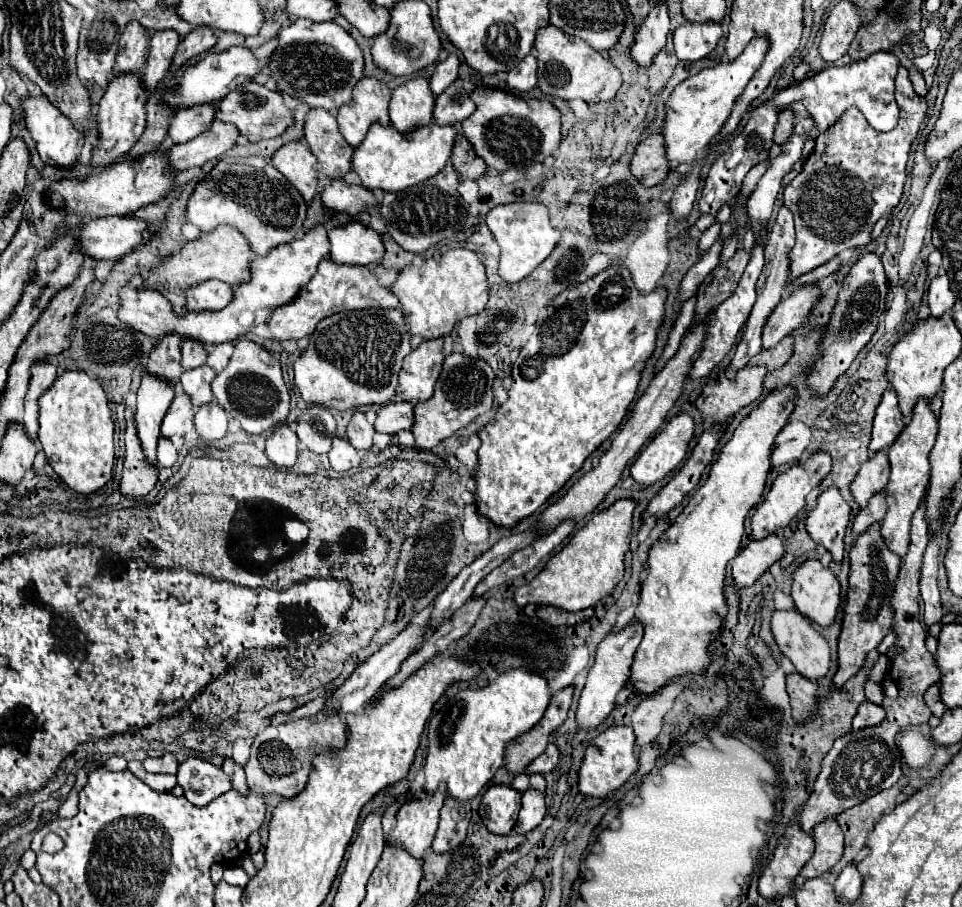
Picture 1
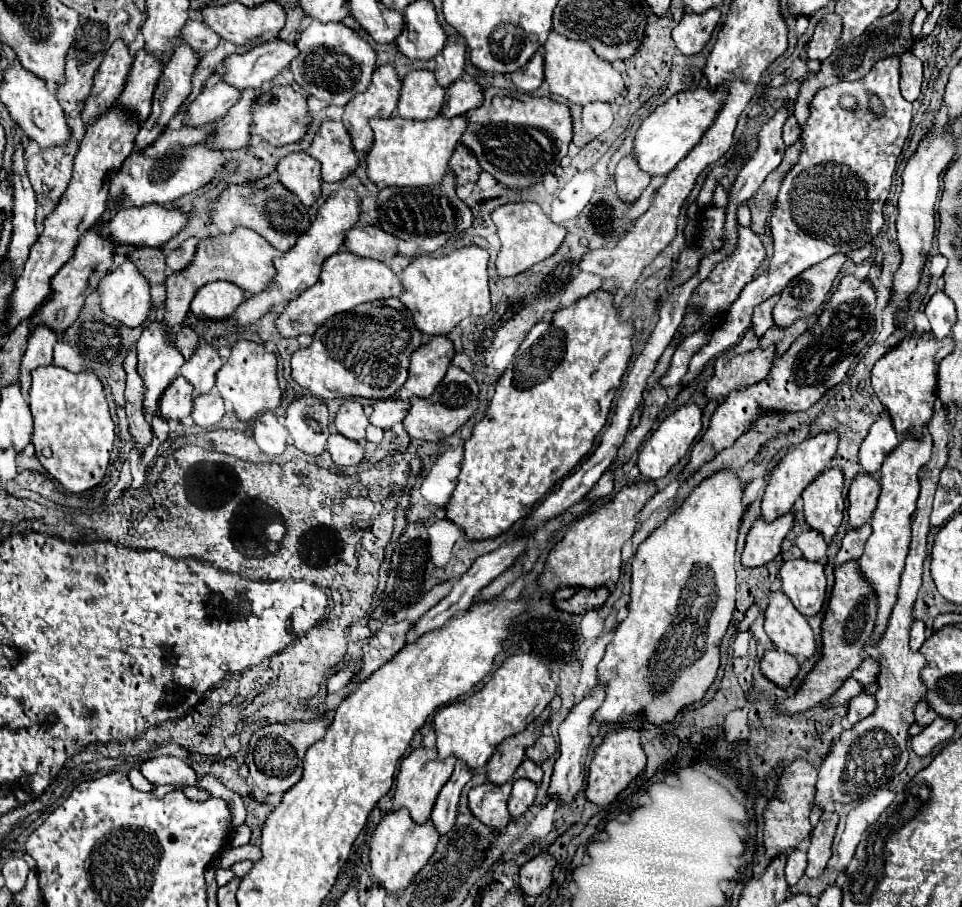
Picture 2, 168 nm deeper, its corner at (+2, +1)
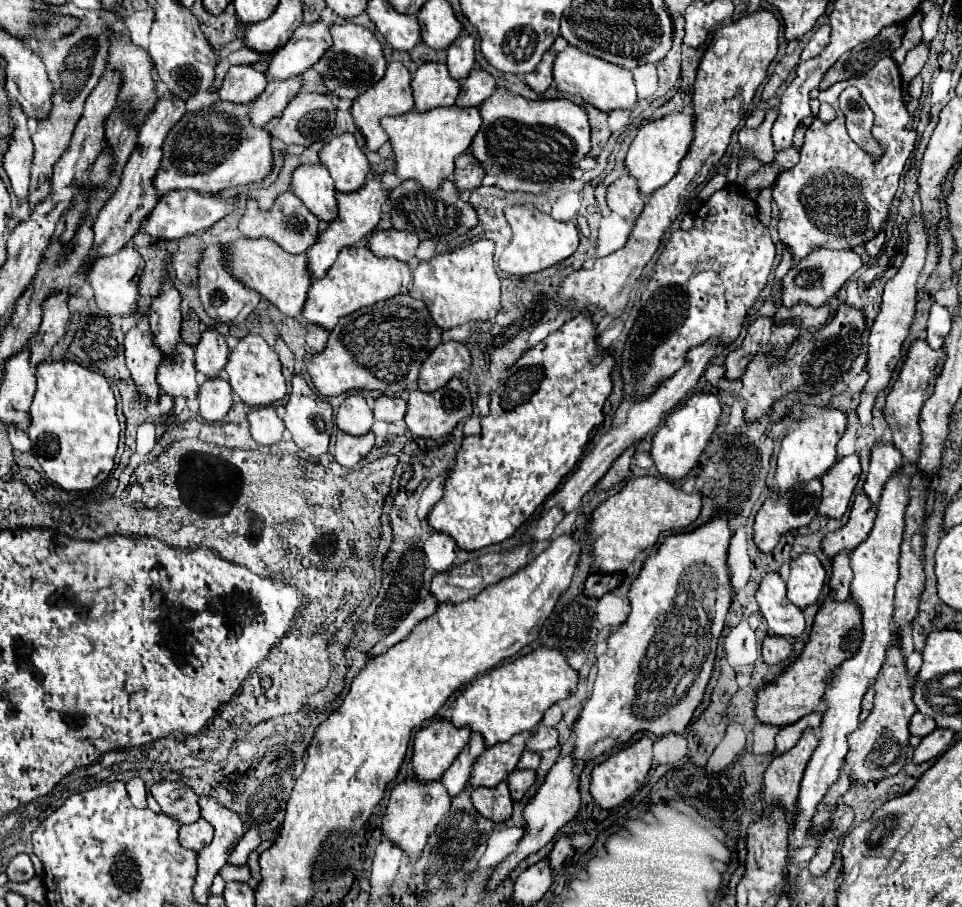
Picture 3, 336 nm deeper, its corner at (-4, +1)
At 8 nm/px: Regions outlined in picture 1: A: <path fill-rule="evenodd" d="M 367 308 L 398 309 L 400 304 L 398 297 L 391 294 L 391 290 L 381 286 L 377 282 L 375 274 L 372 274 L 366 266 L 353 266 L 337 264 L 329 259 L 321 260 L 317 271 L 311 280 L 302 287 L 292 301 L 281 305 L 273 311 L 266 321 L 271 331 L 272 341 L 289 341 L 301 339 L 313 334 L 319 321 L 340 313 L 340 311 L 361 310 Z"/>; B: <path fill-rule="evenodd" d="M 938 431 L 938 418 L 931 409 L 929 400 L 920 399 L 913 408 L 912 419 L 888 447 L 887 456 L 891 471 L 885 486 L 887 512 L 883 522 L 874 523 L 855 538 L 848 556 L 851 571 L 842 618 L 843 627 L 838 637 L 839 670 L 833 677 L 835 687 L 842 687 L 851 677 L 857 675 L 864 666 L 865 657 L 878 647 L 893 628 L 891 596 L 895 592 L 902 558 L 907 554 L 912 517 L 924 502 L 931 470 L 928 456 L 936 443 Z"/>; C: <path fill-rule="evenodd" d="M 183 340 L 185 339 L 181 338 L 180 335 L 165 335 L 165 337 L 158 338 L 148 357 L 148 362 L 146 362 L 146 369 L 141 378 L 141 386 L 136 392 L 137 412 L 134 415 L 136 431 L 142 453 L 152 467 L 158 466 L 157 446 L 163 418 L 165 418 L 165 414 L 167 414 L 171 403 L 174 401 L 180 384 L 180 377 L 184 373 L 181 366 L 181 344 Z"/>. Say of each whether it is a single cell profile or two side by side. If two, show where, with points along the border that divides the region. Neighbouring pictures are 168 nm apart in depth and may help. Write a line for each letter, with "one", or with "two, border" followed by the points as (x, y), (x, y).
A: one
B: two, border (881, 522), (879, 532), (887, 546), (902, 557)
C: two, border (145, 372), (149, 372), (159, 379), (165, 379), (177, 387)

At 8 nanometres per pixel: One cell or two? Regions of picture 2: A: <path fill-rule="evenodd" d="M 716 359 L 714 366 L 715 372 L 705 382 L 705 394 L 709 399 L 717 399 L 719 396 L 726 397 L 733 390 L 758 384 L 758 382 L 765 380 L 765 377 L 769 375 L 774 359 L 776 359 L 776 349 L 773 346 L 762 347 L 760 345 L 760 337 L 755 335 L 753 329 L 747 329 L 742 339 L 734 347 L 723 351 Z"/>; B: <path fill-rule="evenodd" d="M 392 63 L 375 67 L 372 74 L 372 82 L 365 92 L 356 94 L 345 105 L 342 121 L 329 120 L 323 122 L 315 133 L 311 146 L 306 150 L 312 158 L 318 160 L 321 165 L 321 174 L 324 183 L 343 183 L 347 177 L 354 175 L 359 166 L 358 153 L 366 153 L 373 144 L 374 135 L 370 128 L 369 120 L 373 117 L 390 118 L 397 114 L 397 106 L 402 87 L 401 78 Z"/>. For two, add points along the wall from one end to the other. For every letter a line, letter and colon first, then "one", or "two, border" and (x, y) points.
A: one
B: two, border (342, 121), (349, 137), (357, 153)

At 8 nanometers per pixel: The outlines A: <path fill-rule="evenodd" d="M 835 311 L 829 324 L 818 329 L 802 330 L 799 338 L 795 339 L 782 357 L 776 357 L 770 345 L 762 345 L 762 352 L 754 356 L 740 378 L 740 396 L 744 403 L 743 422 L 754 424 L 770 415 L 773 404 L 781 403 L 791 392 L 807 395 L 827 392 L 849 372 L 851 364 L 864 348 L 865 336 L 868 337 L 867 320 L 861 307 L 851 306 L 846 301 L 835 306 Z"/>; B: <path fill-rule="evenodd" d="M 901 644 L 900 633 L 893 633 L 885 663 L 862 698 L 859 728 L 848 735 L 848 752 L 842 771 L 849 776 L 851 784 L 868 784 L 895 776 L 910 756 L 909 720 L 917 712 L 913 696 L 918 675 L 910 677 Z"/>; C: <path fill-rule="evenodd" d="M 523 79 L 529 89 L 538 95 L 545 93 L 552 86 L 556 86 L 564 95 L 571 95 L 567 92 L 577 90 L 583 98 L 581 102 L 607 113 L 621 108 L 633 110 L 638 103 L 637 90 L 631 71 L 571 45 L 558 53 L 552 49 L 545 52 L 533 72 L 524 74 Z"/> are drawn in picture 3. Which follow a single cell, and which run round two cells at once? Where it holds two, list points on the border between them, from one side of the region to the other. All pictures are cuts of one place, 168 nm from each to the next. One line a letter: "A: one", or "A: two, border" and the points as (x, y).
A: one
B: two, border (872, 687), (874, 692), (873, 706), (866, 718), (860, 723)
C: two, border (556, 53), (552, 64), (554, 85)

